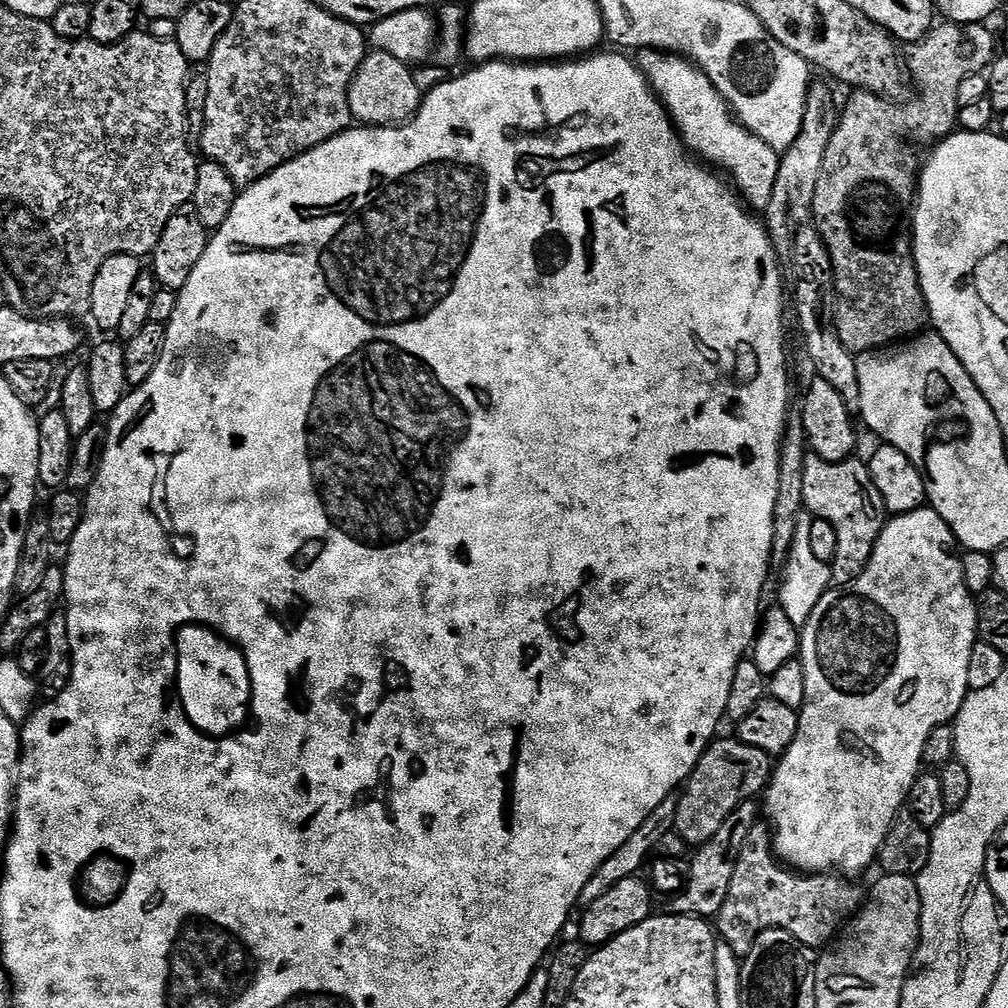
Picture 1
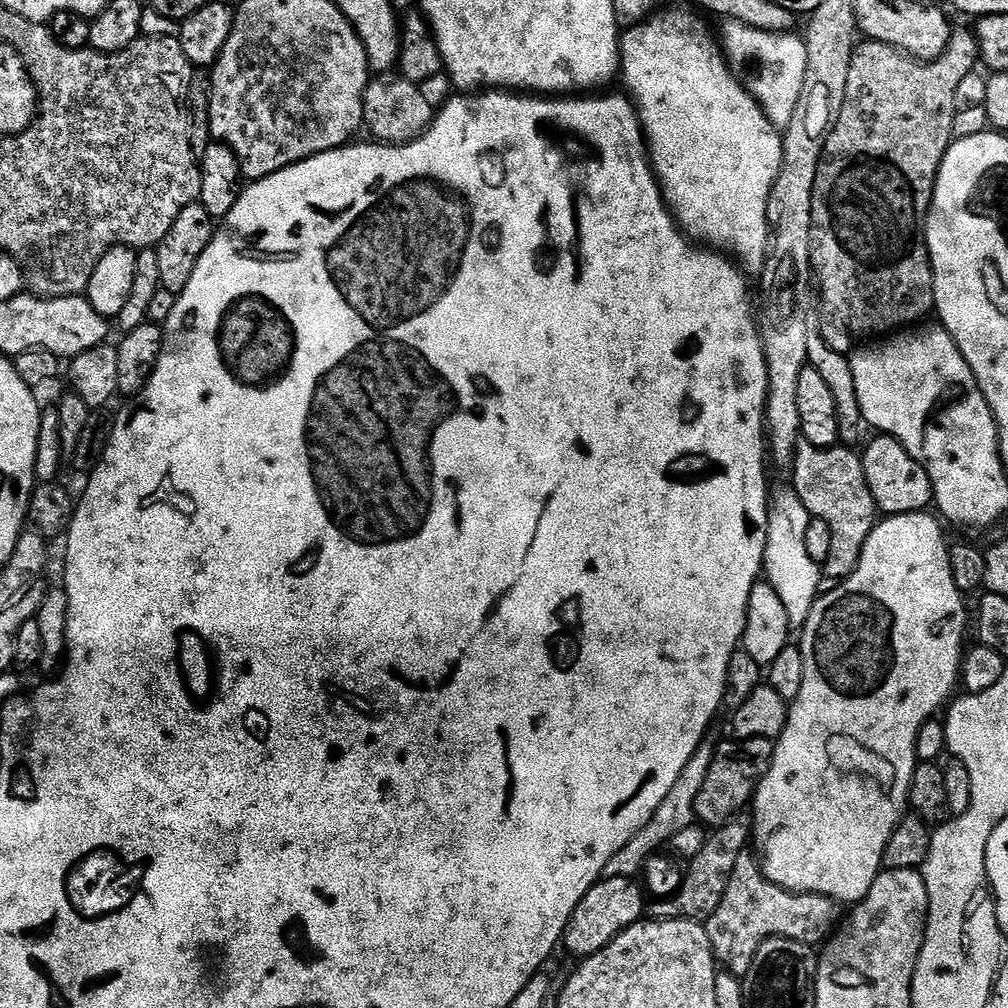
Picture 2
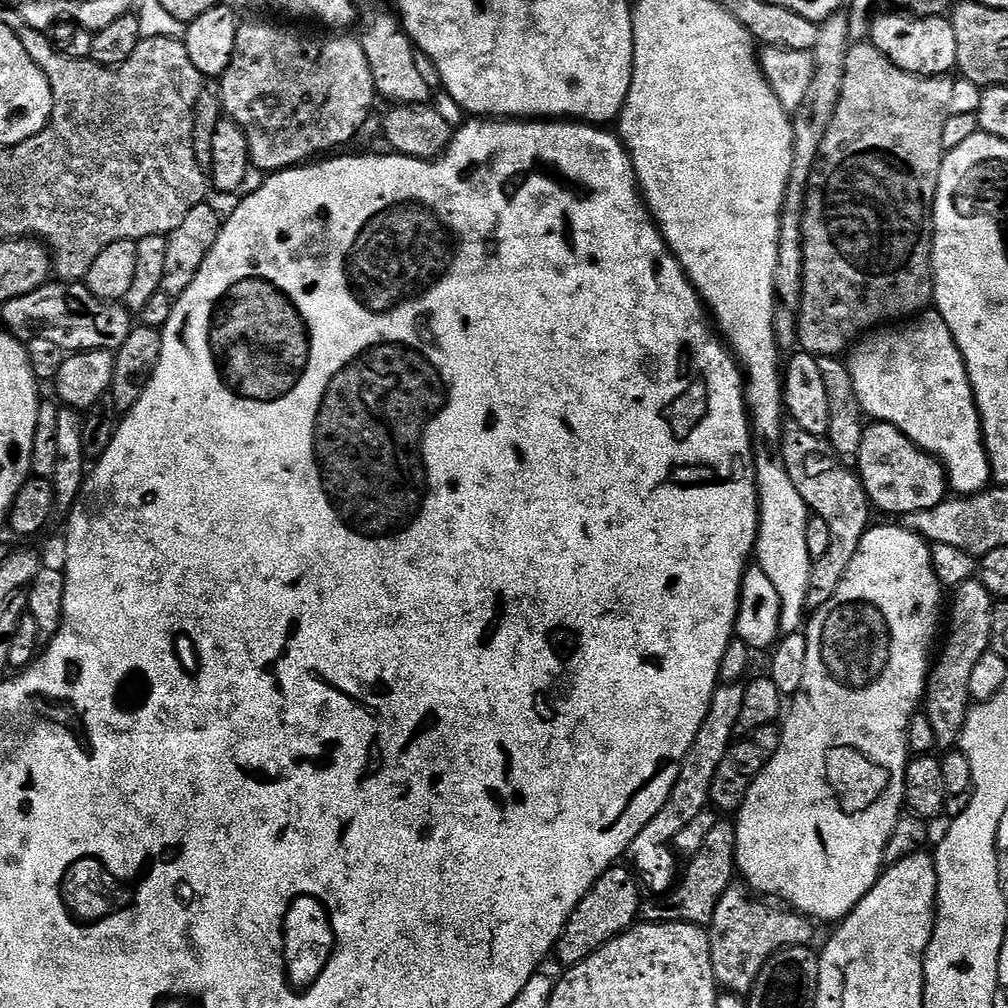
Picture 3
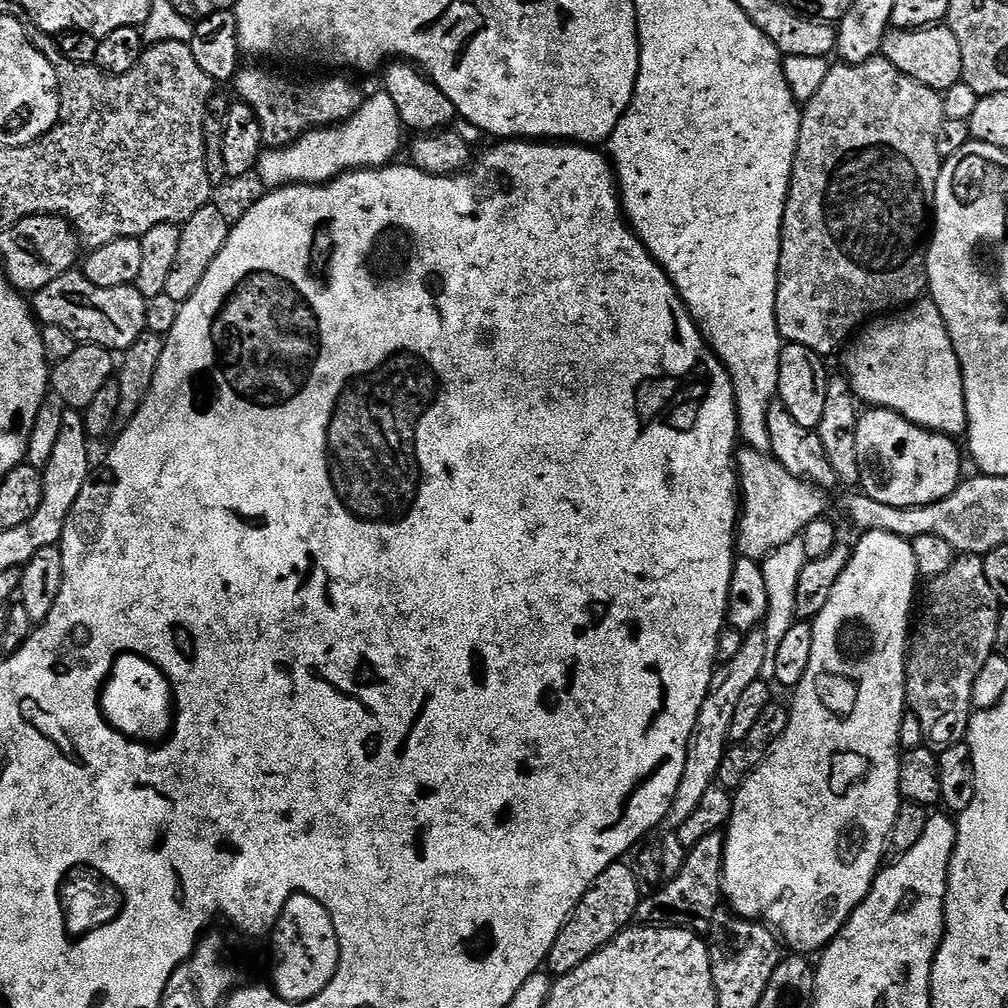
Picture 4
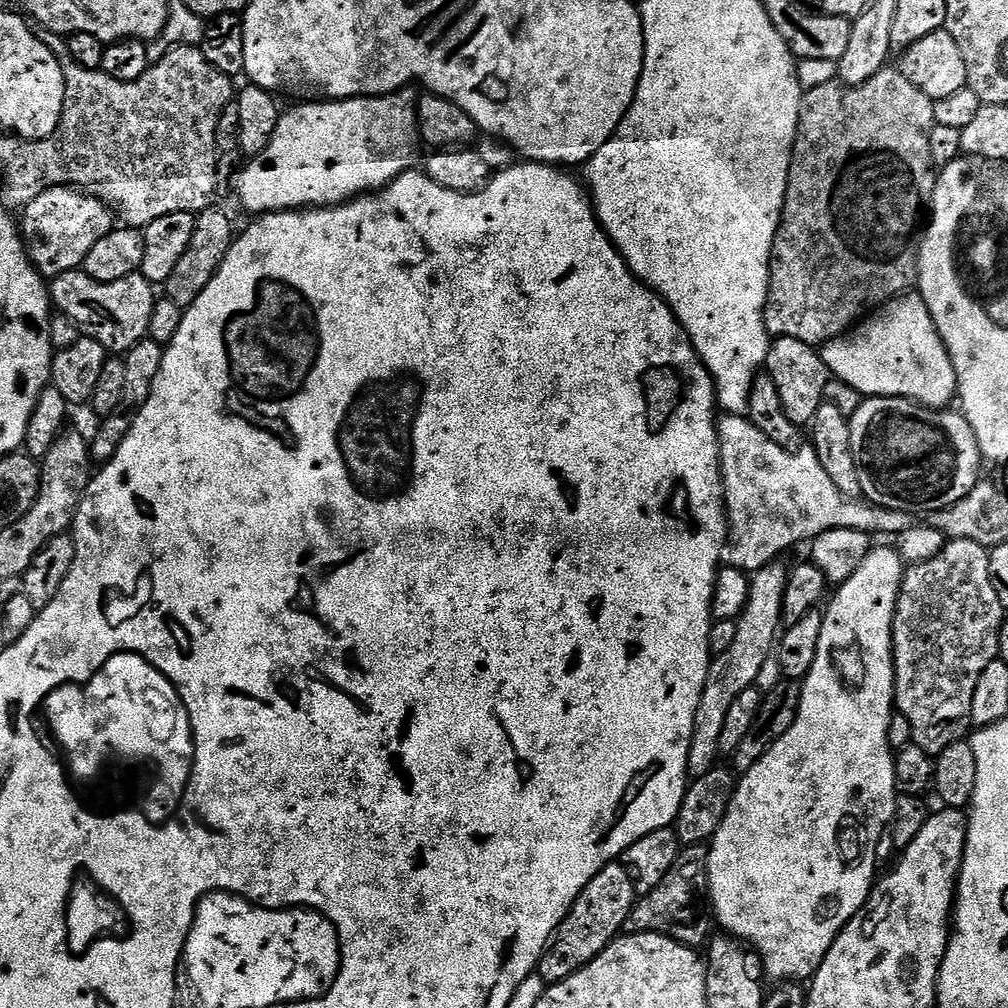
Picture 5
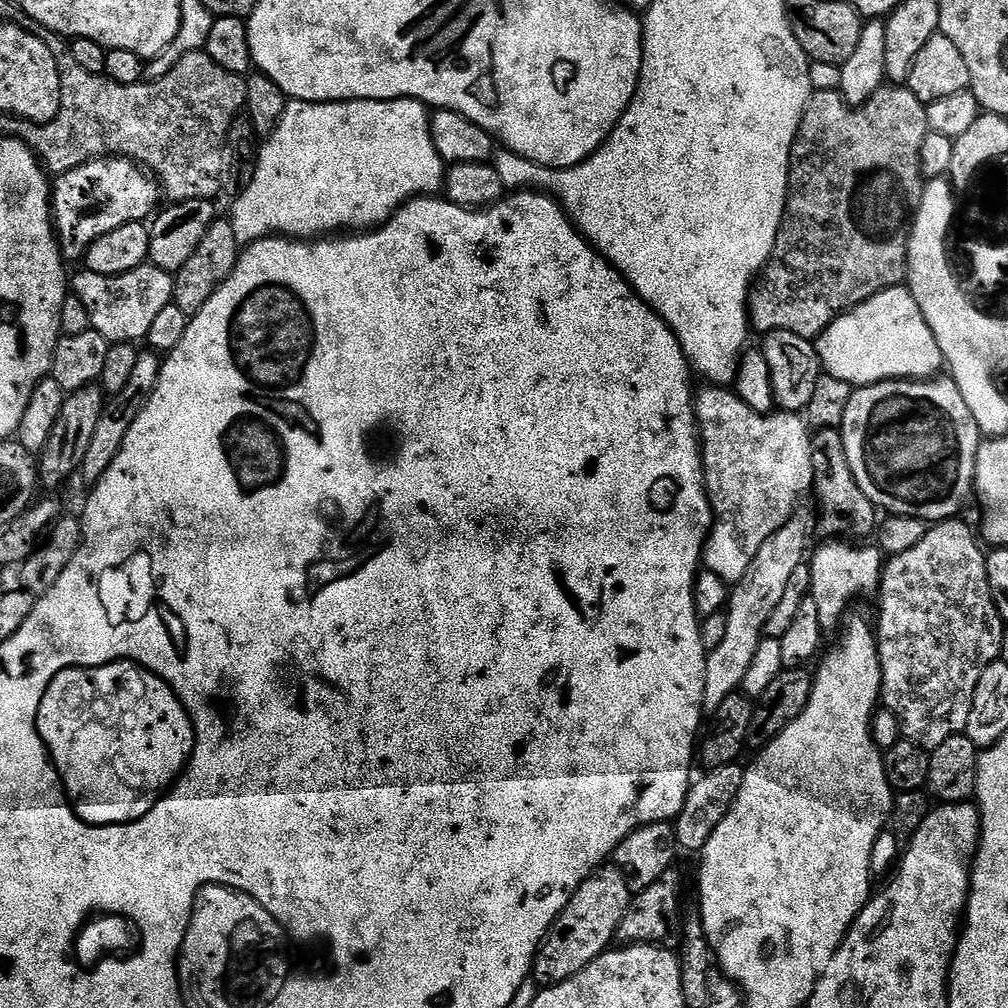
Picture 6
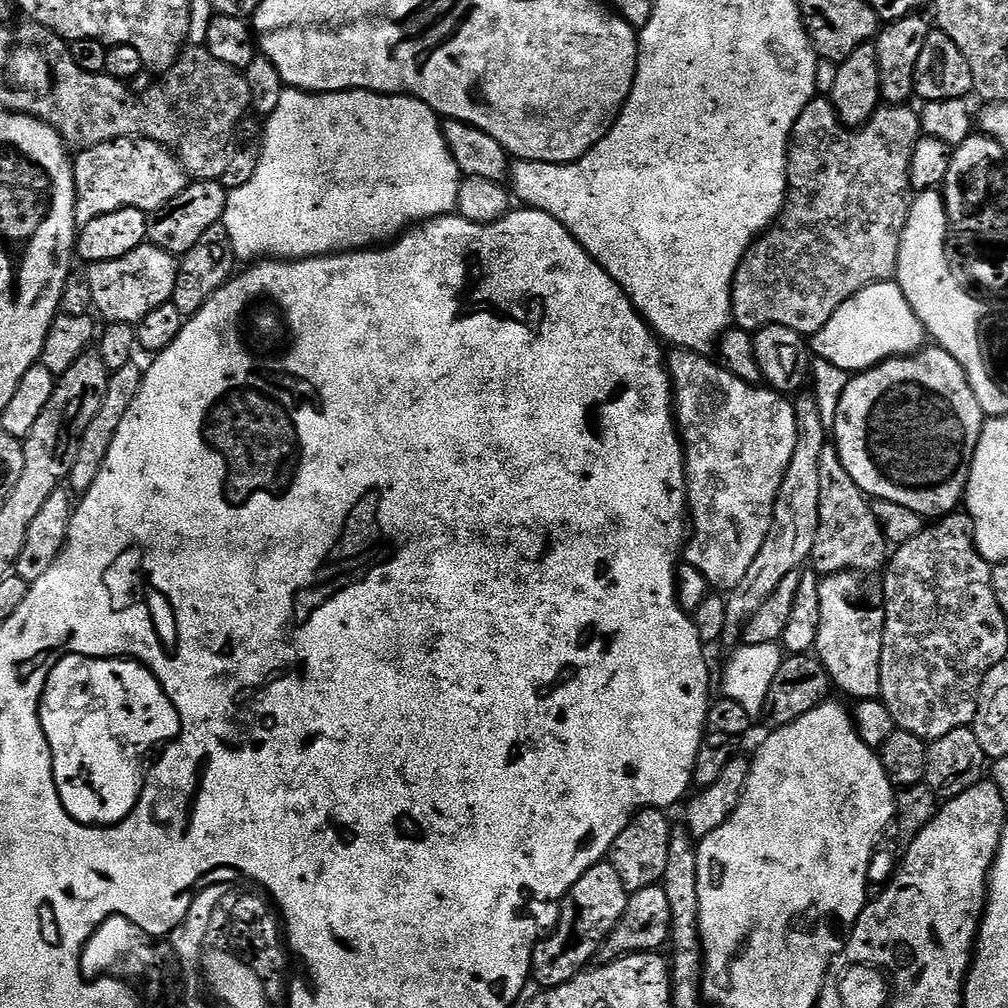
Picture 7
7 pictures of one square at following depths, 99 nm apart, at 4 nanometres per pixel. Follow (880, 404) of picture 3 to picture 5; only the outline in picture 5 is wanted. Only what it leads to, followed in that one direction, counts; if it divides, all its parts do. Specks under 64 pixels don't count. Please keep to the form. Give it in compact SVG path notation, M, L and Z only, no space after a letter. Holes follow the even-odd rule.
M909 290L902 296L888 301L883 308L876 309L867 318L859 321L855 330L830 340L823 345L822 355L824 364L833 377L836 376L844 384L849 384L861 397L870 396L905 396L926 408L944 410L948 404L957 399L958 385L956 371L950 362L950 354L934 326L934 318L921 298L919 291Z

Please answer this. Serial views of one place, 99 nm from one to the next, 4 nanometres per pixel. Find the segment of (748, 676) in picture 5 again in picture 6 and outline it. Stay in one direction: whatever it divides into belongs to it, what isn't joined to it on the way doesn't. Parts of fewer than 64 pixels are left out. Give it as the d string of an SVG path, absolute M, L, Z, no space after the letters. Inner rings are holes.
M797 507L792 517L786 522L786 526L782 526L782 530L778 530L773 536L766 538L766 542L762 542L762 550L758 550L758 554L754 554L754 562L750 562L750 570L746 570L744 577L731 589L726 609L726 639L718 646L718 650L707 653L708 661L704 679L705 713L716 712L718 706L722 706L722 702L726 702L726 698L730 698L730 694L741 687L746 678L746 672L750 670L755 655L758 654L761 641L765 639L766 622L770 622L770 614L774 614L774 609L782 599L782 594L786 594L786 582L790 582L790 574L794 574L794 569L799 564L805 563L809 555L808 543L812 540L812 532L814 536L817 531L818 516L813 509L811 512L810 509L804 507Z

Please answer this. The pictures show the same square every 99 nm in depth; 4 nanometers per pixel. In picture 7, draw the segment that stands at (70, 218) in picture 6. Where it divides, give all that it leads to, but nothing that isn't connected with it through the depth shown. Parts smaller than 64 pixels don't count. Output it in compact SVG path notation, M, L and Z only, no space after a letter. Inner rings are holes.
M111 140L85 148L79 155L72 169L76 179L76 218L81 225L123 208L137 208L149 214L163 213L190 187L190 177L179 156L153 140Z

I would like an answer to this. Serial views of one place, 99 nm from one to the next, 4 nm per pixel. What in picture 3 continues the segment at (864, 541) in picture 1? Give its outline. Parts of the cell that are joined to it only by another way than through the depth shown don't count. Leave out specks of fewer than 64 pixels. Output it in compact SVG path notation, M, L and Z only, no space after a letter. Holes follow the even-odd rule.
M788 422L782 429L781 442L782 458L786 458L790 482L794 482L798 494L802 494L809 513L822 518L826 526L830 526L830 546L826 549L826 554L822 554L822 558L813 563L810 586L806 590L806 609L813 613L826 606L826 602L834 598L834 590L842 586L842 578L846 570L850 570L850 562L854 562L854 554L858 554L858 546L868 533L870 505L859 475L849 465L836 459L827 439Z

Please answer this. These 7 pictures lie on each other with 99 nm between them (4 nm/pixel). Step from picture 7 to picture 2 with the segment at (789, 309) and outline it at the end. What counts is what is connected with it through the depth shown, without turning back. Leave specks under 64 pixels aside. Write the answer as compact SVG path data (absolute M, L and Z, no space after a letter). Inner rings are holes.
M957 27L953 31L950 42L944 53L936 60L916 60L899 52L894 46L886 46L877 40L865 39L857 43L852 51L850 74L846 77L846 98L842 102L842 114L822 150L822 158L818 162L818 174L814 178L814 202L812 203L812 272L814 284L820 287L820 335L835 352L851 353L857 346L863 345L869 338L884 338L905 326L916 326L925 318L933 315L936 307L934 294L934 274L932 259L928 256L928 241L926 239L926 221L928 209L932 206L932 195L936 189L936 179L944 164L944 155L954 141L954 114L958 111L956 95L958 85L966 74L977 71L981 63L980 44L976 41L975 31Z

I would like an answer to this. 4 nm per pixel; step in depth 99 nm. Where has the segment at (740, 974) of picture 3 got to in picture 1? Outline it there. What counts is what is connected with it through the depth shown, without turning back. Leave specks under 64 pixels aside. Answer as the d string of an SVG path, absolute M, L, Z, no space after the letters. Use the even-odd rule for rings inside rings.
M758 822L746 834L746 842L742 842L742 854L738 858L738 866L734 866L734 878L730 881L730 894L726 894L722 910L714 917L714 928L723 944L730 946L730 950L741 958L748 956L756 939L771 928L786 930L794 934L798 942L820 950L837 939L841 929L860 911L865 899L865 889L860 889L856 882L843 875L801 874L785 866L774 851L769 825Z

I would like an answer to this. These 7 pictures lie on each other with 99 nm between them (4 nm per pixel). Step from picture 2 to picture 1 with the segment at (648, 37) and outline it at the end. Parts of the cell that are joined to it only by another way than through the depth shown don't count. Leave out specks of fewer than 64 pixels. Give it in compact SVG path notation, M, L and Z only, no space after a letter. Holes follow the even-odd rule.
M644 50L639 56L638 67L647 78L652 91L667 108L685 149L701 161L715 166L721 173L727 174L735 191L749 209L767 208L770 194L774 194L774 182L778 178L781 153L766 146L762 138L754 135L733 116L732 109L722 98L722 94L718 94L708 75L692 61L659 50Z

